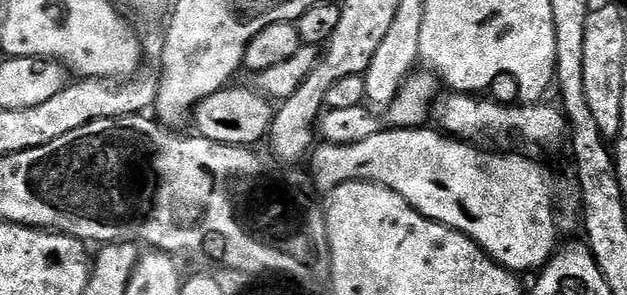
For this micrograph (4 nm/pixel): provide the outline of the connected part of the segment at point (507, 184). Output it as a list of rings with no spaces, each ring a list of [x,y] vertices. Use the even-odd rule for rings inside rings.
[[[384,128],[381,129],[379,132],[371,134],[370,136],[366,136],[362,140],[358,140],[354,144],[320,144],[315,147],[314,153],[311,155],[312,158],[312,170],[310,169],[310,177],[315,183],[317,187],[321,191],[324,192],[331,192],[334,187],[341,186],[342,184],[346,184],[347,182],[377,182],[378,184],[382,184],[386,188],[390,188],[394,192],[398,192],[398,196],[402,196],[402,200],[406,200],[409,202],[413,208],[416,209],[418,213],[422,215],[423,218],[429,218],[430,220],[434,220],[438,224],[442,224],[443,226],[448,226],[452,230],[457,230],[458,232],[462,232],[464,235],[466,235],[470,240],[474,240],[479,244],[480,247],[482,247],[485,252],[489,256],[493,258],[502,268],[506,268],[507,270],[511,270],[513,274],[517,276],[524,276],[524,273],[527,272],[527,270],[533,270],[533,272],[539,272],[543,270],[544,265],[548,263],[548,261],[552,258],[553,254],[556,253],[558,249],[558,241],[556,242],[556,237],[559,236],[560,230],[558,227],[556,227],[556,178],[554,175],[551,174],[548,170],[543,170],[542,167],[539,166],[538,163],[535,162],[532,158],[527,158],[524,154],[487,154],[484,150],[479,150],[479,145],[473,144],[471,141],[468,140],[457,140],[451,136],[445,136],[439,129],[431,128],[432,130],[428,130],[429,128],[417,128],[414,130],[398,130],[395,128]]]

